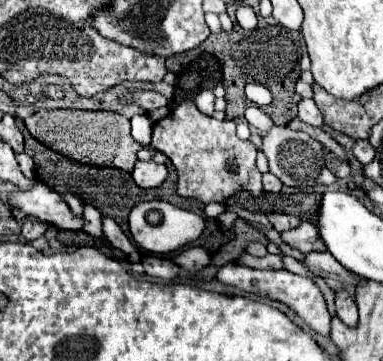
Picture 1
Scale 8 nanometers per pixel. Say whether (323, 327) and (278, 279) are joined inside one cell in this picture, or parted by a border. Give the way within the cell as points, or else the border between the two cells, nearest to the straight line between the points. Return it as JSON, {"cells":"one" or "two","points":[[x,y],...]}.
{"cells":"one","points":[[312,321],[281,295]]}

